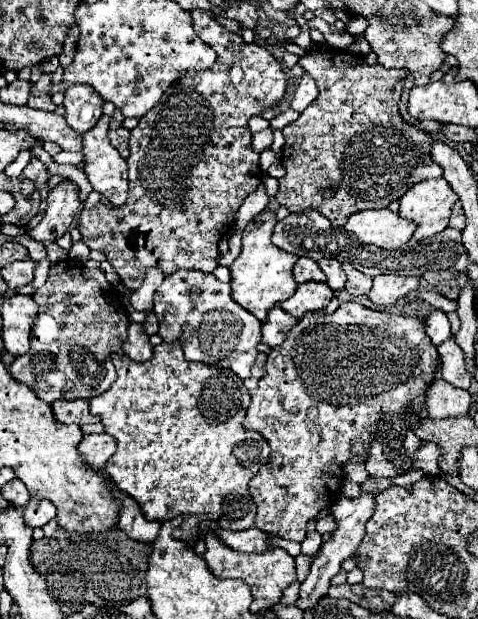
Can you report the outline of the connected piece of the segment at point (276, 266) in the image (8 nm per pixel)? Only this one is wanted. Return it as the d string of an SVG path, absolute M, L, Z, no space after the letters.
M263 210L255 220L251 220L243 232L241 254L229 266L229 270L231 270L231 282L229 282L231 296L237 300L237 304L241 304L251 314L255 314L261 322L265 320L267 312L277 302L289 298L297 288L297 282L293 280L293 274L291 274L291 268L293 268L297 256L273 246L271 232L273 232L275 222L277 222L275 212L271 212L271 210Z

